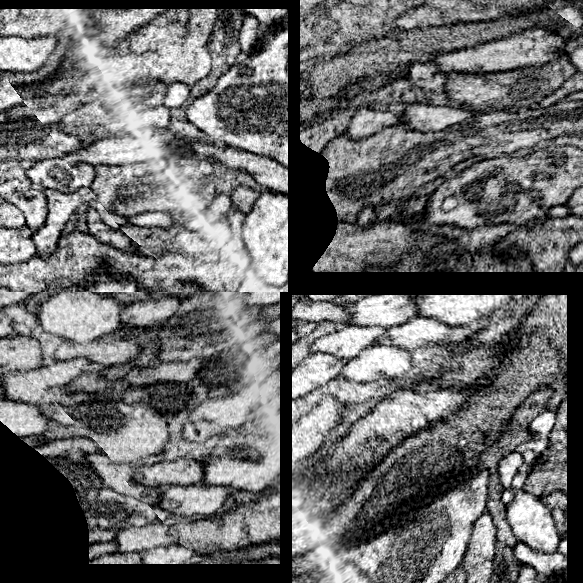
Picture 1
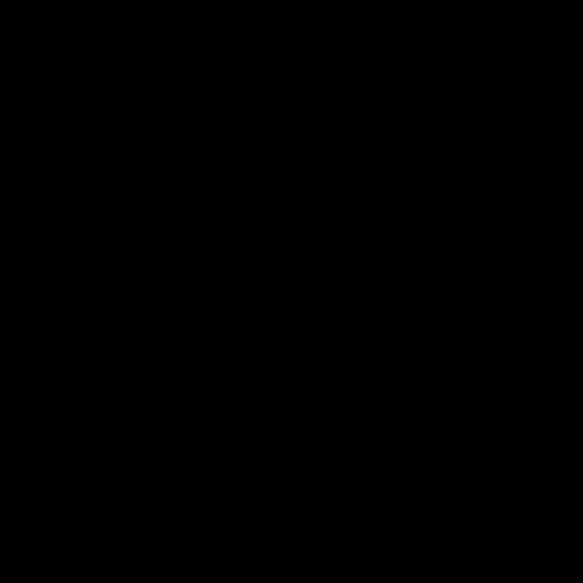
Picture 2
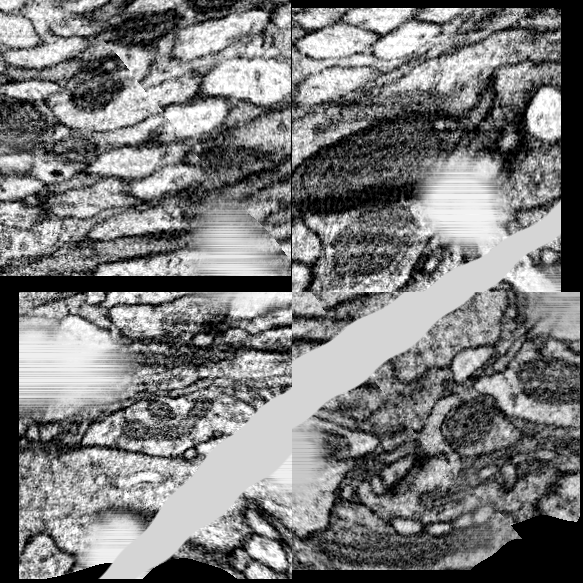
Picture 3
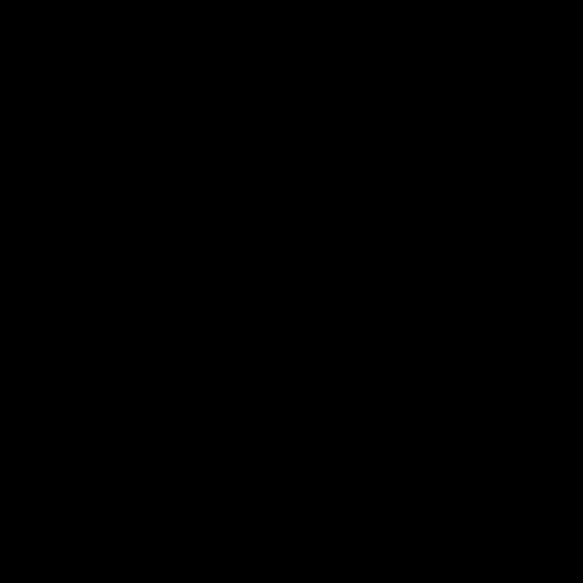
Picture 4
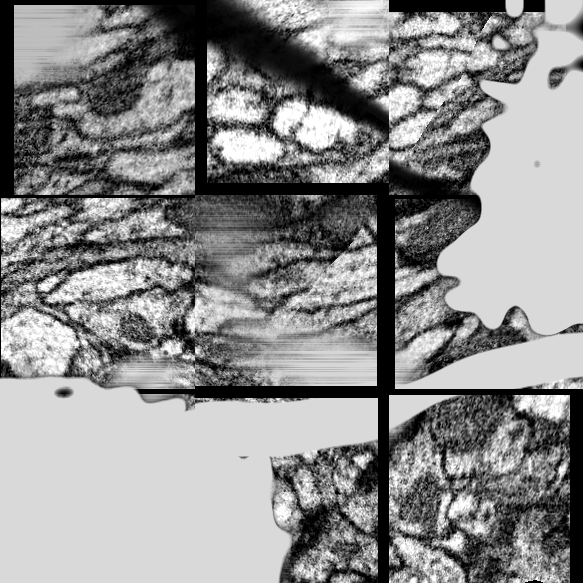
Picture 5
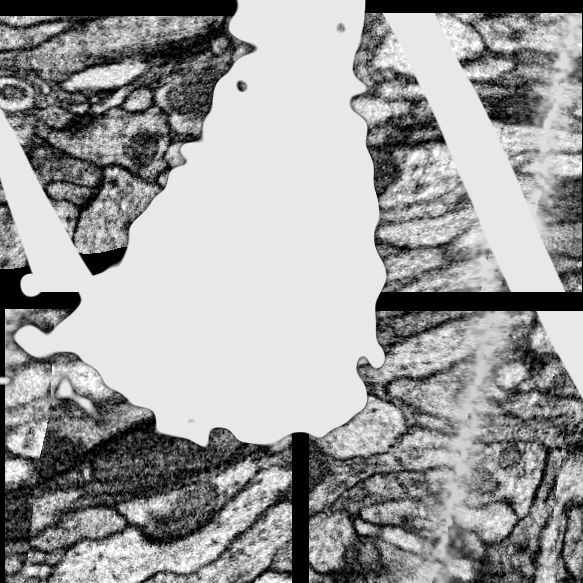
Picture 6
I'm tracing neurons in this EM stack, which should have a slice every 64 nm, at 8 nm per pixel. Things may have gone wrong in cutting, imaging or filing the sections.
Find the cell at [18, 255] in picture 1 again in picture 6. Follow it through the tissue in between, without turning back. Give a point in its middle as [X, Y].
[490, 524]

